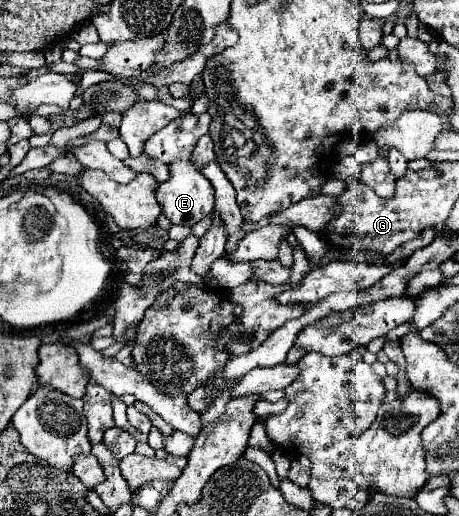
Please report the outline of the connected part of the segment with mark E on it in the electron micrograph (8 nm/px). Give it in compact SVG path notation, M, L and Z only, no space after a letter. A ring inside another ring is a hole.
M179 160L171 162L169 164L169 180L157 186L155 196L163 208L163 214L173 224L193 226L201 218L205 218L207 214L213 212L213 186L191 162L179 162Z

